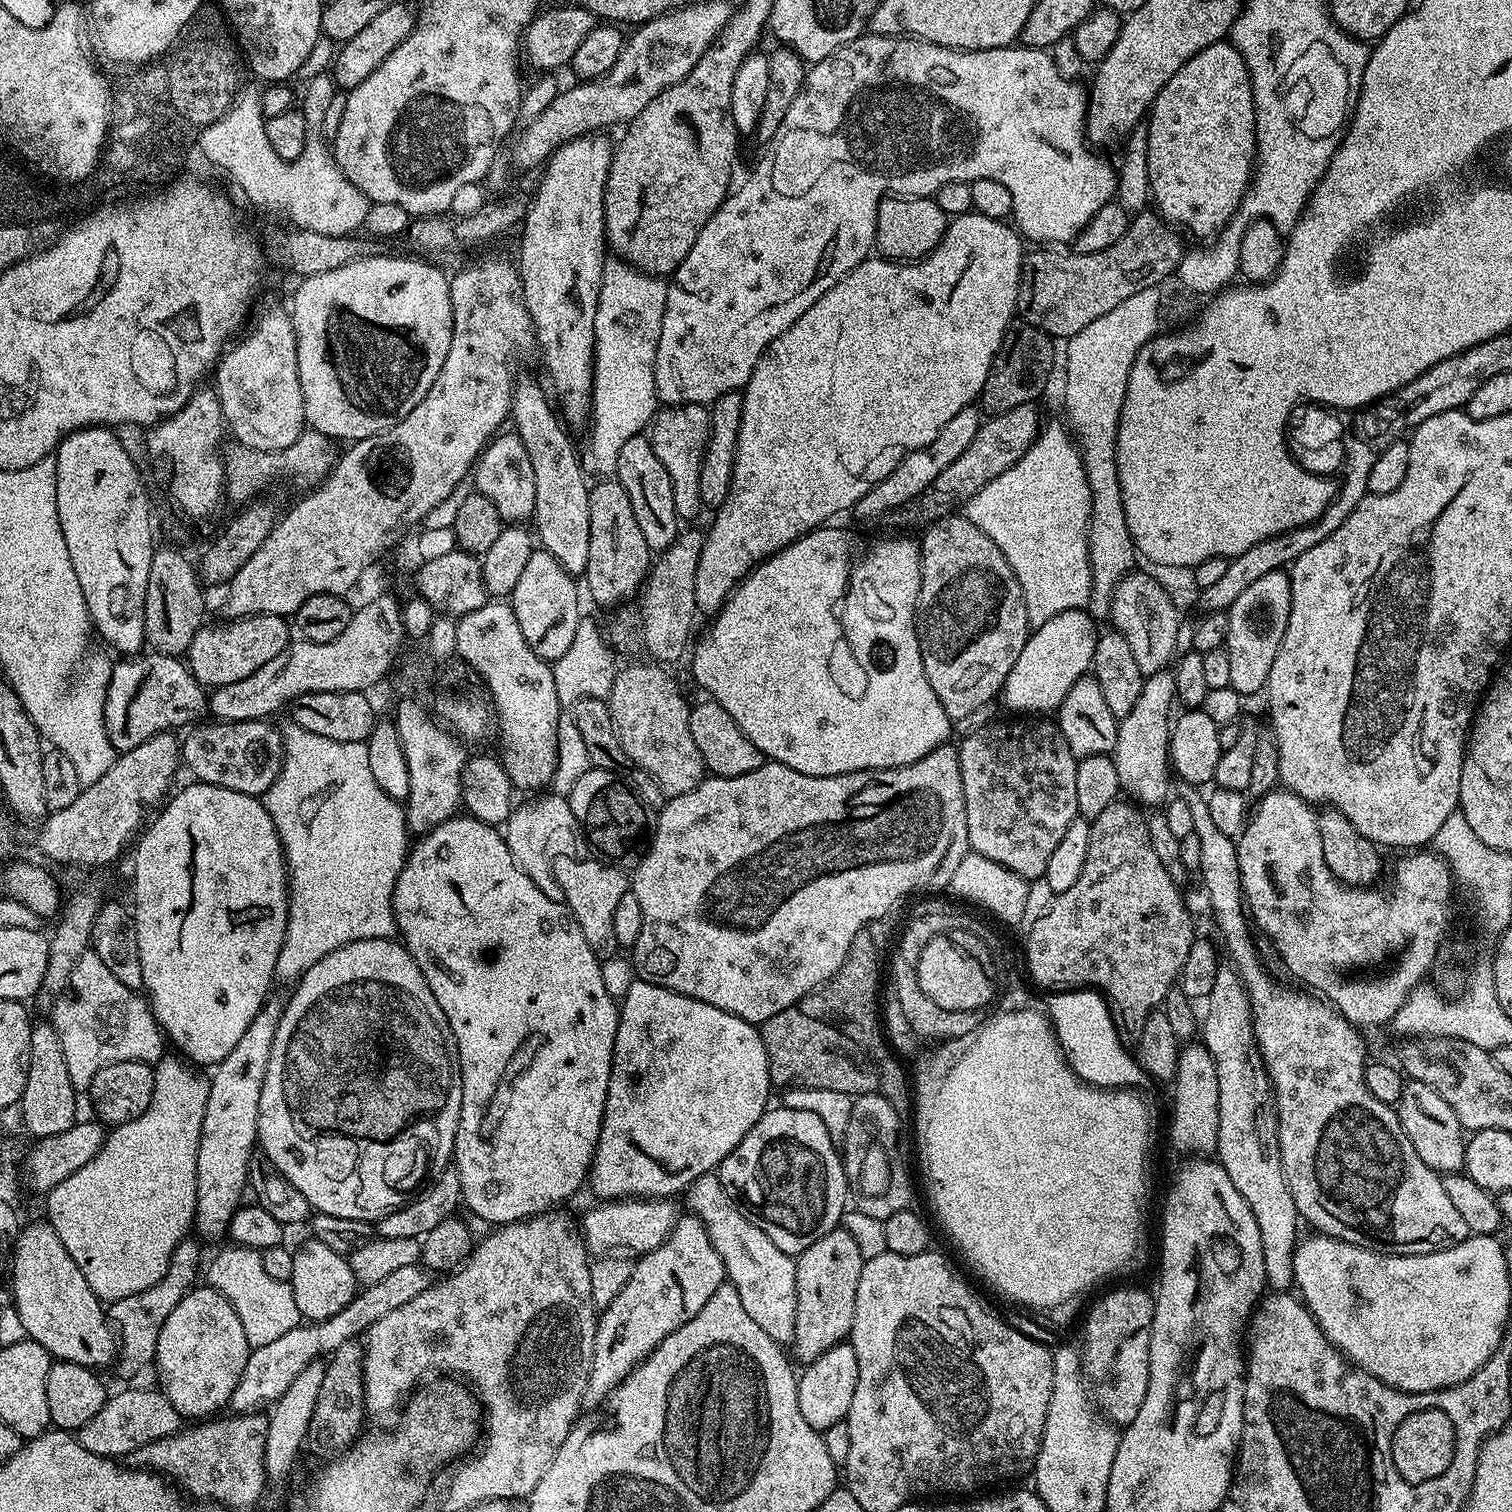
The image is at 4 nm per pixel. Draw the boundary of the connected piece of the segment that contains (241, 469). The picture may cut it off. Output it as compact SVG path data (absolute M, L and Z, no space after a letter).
M311 430L301 432L299 438L290 446L277 452L254 450L237 443L233 443L231 447L232 449L229 452L227 449L222 456L226 496L229 501L255 501L271 484L276 484L279 480L285 480L296 488L304 488L302 490L311 490L327 478L338 459L338 452L332 449L335 448L334 441L329 436Z

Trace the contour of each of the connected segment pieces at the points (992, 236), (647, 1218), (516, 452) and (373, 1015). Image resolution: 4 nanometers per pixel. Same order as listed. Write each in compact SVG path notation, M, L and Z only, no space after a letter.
M975 210L949 219L948 229L940 239L939 246L923 260L915 262L893 262L887 258L869 258L863 260L842 282L830 286L802 318L798 318L785 332L778 334L774 342L760 356L760 361L754 366L754 374L750 374L747 384L742 389L742 422L738 430L738 450L734 458L734 474L730 482L730 494L726 494L726 502L715 509L712 525L706 528L702 554L698 560L698 574L694 574L694 594L696 607L701 613L715 614L724 607L728 595L735 590L736 585L744 580L748 573L763 560L790 546L798 538L815 528L827 525L831 516L839 512L847 513L870 490L870 486L878 486L898 462L906 454L914 450L922 450L958 414L958 410L975 405L980 398L980 392L986 386L986 378L990 374L990 366L1008 335L1008 326L1017 315L1018 286L1020 271L1026 255L1025 241L1021 233L1011 223L986 218Z
M629 1198L626 1200L605 1200L597 1203L597 1208L592 1208L582 1220L582 1235L584 1247L593 1257L599 1258L615 1253L617 1250L627 1250L629 1253L643 1254L662 1246L662 1242L676 1226L678 1211L671 1199L668 1198Z
M497 434L488 441L488 447L480 453L474 465L475 491L481 492L494 506L506 522L528 522L536 515L536 491L534 490L534 466L526 446L522 446L519 436L515 434Z
M370 938L350 942L326 954L326 958L314 962L314 966L306 970L306 974L300 977L293 988L296 989L284 1004L284 1013L274 1034L274 1046L266 1066L266 1078L262 1082L256 1131L259 1151L264 1151L263 1159L267 1163L275 1166L288 1181L298 1186L298 1190L302 1190L302 1194L306 1194L317 1213L347 1220L375 1222L387 1212L405 1208L410 1201L417 1200L453 1159L462 1106L460 1055L456 1049L456 1039L418 962L414 962L408 949L395 939Z

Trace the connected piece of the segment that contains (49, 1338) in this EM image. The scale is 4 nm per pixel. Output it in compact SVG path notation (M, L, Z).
M47 1222L41 1224L25 1223L20 1229L20 1237L16 1239L16 1247L12 1249L10 1257L10 1273L12 1281L12 1304L18 1318L22 1318L25 1337L38 1342L57 1361L74 1362L83 1368L101 1370L108 1363L115 1361L118 1356L118 1336L108 1325L104 1317L105 1305L90 1290L82 1270L78 1270L78 1262L66 1254L66 1246L62 1246L62 1238L54 1230L54 1226Z

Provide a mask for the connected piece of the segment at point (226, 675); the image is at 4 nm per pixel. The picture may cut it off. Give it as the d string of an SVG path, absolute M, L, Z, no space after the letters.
M274 614L241 616L229 619L227 622L229 624L220 624L217 628L211 628L211 626L200 628L198 634L194 634L194 642L190 642L186 653L187 668L200 685L207 686L209 689L221 688L223 684L250 678L250 674L254 674L254 670L262 670L262 666L266 666L266 662L278 658L278 654L282 654L282 650L286 650L286 646L290 642L289 621L283 616Z

